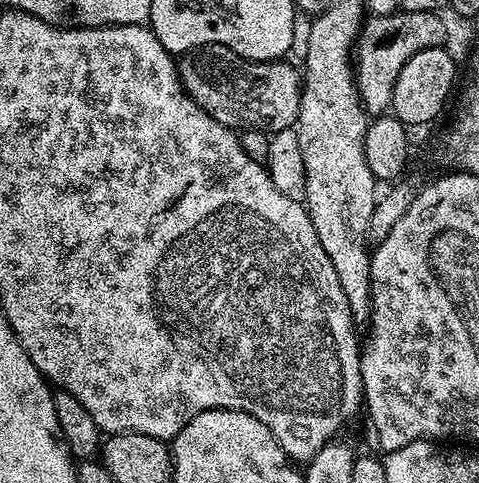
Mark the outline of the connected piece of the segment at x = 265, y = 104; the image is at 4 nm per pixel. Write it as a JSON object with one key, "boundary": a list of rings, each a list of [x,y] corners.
{"boundary":[[[208,44],[186,51],[177,59],[178,75],[182,81],[182,87],[187,94],[196,100],[196,104],[212,120],[220,124],[244,130],[264,130],[273,132],[275,130],[288,130],[298,120],[298,109],[300,108],[300,96],[302,95],[303,79],[300,70],[289,66],[289,61],[279,60],[277,62],[249,62],[241,58],[232,48],[220,44]]]}

